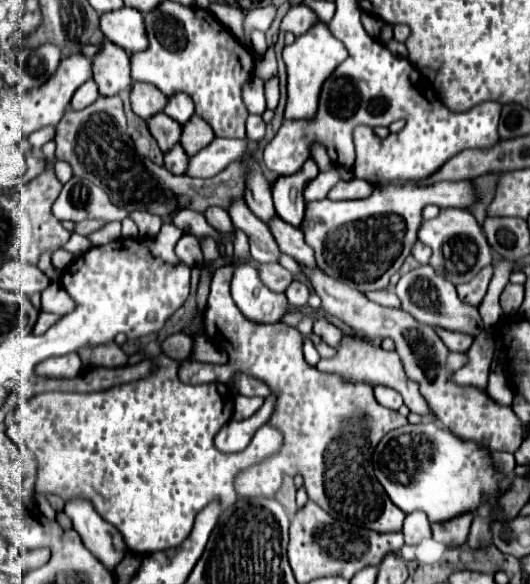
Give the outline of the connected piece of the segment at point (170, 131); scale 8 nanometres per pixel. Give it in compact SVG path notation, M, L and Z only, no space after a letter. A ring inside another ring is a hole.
M156 113L150 119L146 119L150 135L158 141L158 147L162 151L168 151L180 141L180 123L172 121L172 117L164 113Z

